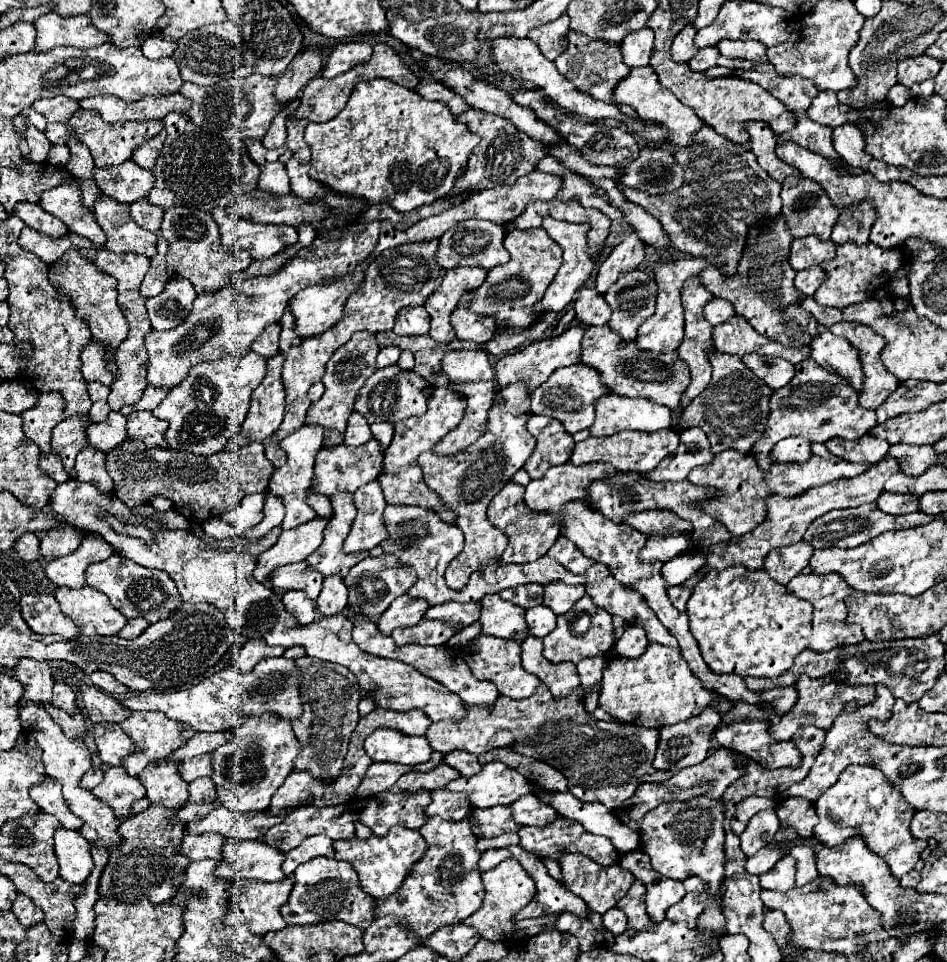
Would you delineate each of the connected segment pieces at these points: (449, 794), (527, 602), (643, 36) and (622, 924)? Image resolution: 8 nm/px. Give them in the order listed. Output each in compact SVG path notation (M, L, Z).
M434 789L432 803L426 807L428 817L442 817L452 821L462 821L470 809L466 793L454 793L448 789Z
M530 583L526 585L518 585L514 589L504 589L502 595L506 601L518 605L518 607L524 607L524 609L530 609L530 607L536 607L542 603L542 595L544 595L544 587L538 583Z
M644 27L638 33L628 33L624 37L624 41L620 43L622 49L622 61L628 67L644 67L650 61L652 55L652 41L654 41L654 33Z
M610 909L610 911L606 911L604 915L602 915L602 925L610 931L610 933L614 933L614 935L620 935L620 933L624 933L626 931L626 923L628 923L628 917L620 911L620 909Z

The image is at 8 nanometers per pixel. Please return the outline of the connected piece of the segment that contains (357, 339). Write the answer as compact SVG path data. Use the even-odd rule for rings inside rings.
M368 331L355 333L354 337L346 344L338 347L334 351L334 355L330 357L330 361L326 363L326 373L322 383L326 385L324 395L314 401L306 413L306 423L308 425L320 425L324 429L324 441L322 447L332 447L332 445L340 445L344 443L344 433L346 433L346 421L352 413L354 401L358 391L362 389L364 381L376 371L376 355L378 355L378 343L376 337Z

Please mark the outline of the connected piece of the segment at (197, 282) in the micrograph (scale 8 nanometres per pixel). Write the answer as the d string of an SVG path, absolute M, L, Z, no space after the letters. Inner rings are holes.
M174 207L164 213L162 235L170 243L166 255L166 271L170 279L190 279L196 291L218 291L228 283L228 277L236 271L244 271L252 257L242 249L226 249L220 243L218 223L212 213L192 209L192 207Z

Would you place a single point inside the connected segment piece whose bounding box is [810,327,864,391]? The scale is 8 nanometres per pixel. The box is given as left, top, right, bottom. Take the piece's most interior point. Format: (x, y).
(835, 354)

